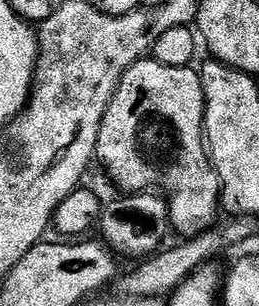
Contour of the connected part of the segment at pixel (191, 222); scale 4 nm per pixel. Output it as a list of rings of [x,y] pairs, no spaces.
[[[141,60],[135,62],[130,69],[125,72],[122,80],[108,107],[106,116],[102,120],[102,128],[98,132],[98,144],[96,145],[96,158],[98,162],[108,169],[108,174],[112,177],[112,182],[120,190],[125,190],[125,195],[135,196],[137,194],[154,194],[164,199],[168,203],[168,220],[173,231],[176,230],[185,239],[191,240],[215,227],[216,209],[221,209],[220,200],[220,178],[216,174],[216,169],[212,166],[212,157],[208,155],[208,144],[204,141],[204,83],[201,75],[195,74],[192,68],[170,68],[164,64],[158,64],[155,60]]]

